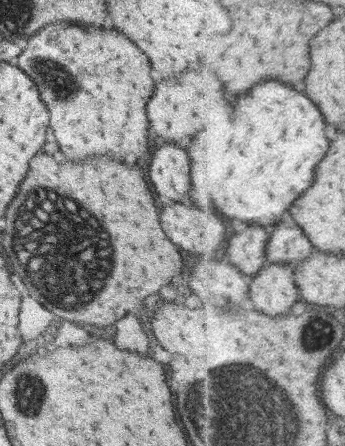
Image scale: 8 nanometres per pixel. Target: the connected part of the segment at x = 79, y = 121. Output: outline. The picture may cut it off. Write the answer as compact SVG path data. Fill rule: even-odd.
M53 23L45 29L37 31L29 39L27 49L19 54L16 66L27 75L31 75L33 83L39 87L39 95L49 109L49 127L53 129L55 141L63 151L65 159L77 161L89 155L111 155L133 165L137 159L147 155L149 139L147 129L149 121L145 115L145 107L153 95L155 83L151 77L151 67L147 55L135 47L127 37L119 35L117 31L95 29L95 27L79 27L67 23ZM59 73L73 75L73 77L57 77Z

